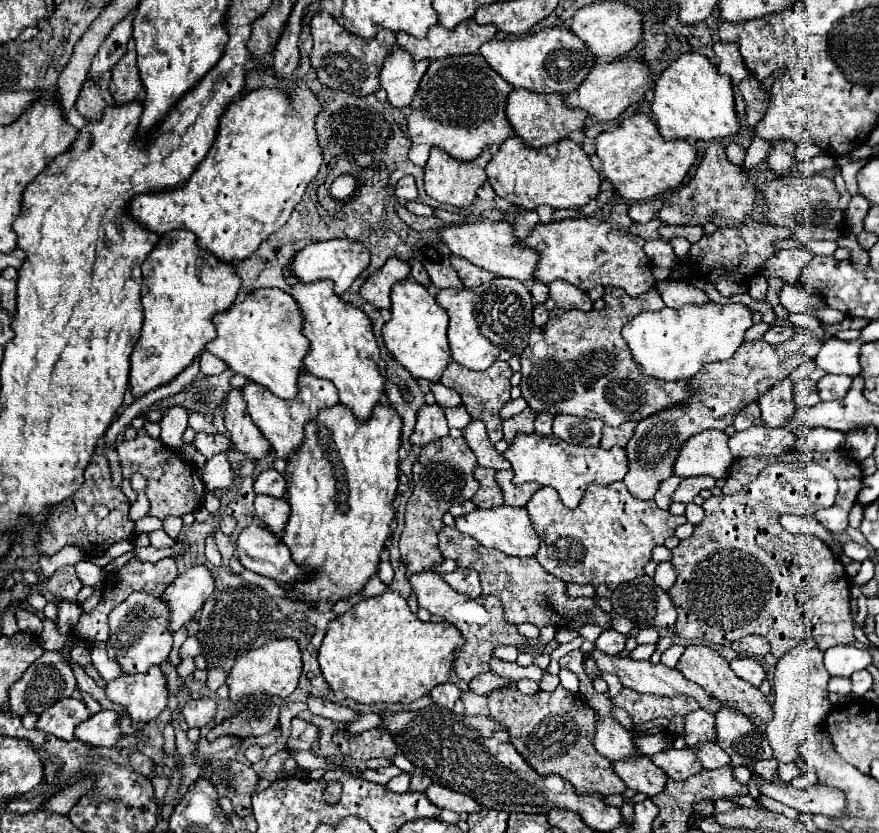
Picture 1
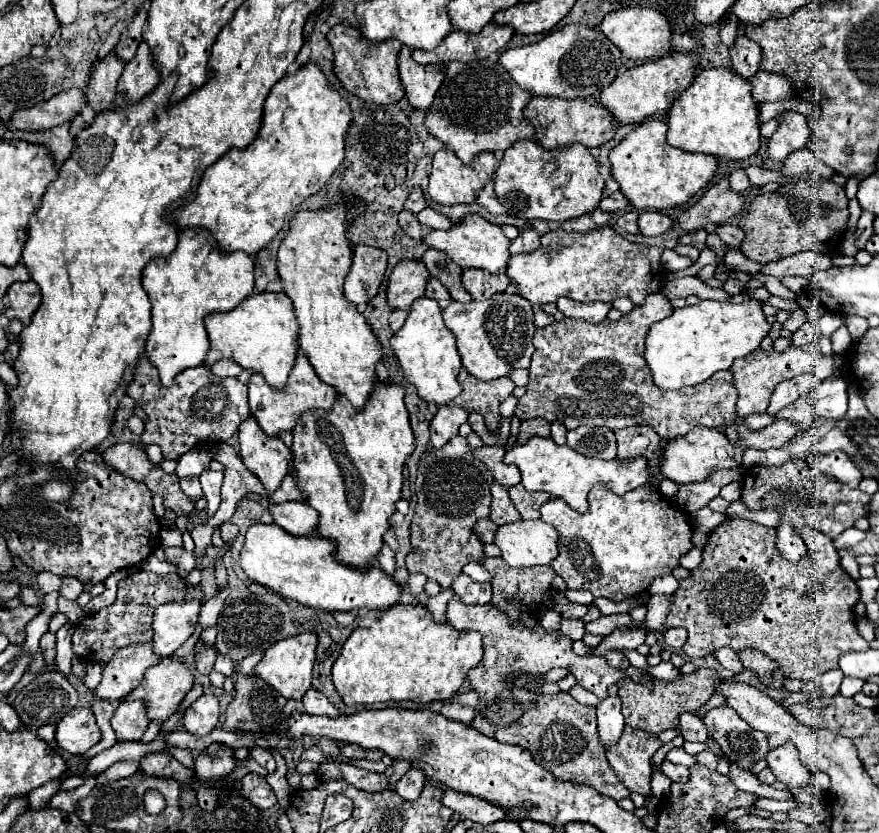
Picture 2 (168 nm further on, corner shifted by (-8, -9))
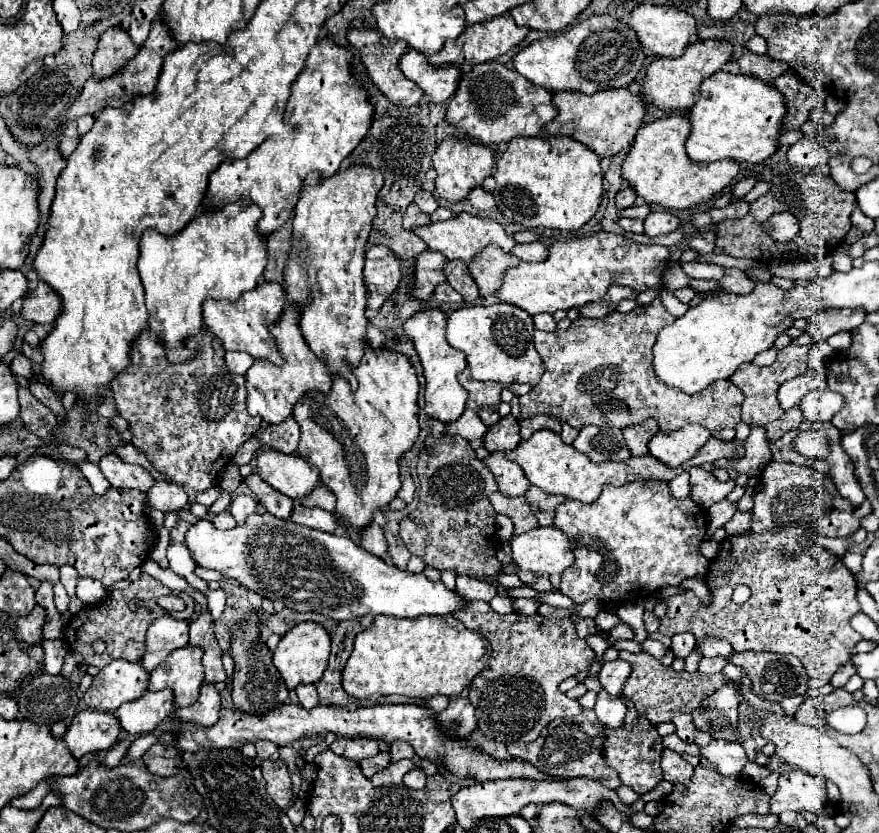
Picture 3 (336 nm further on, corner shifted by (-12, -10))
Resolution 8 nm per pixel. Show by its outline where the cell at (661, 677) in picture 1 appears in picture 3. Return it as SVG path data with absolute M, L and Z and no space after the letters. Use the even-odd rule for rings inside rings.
M470 602L454 616L470 630L484 634L492 646L486 668L470 684L470 702L476 708L478 728L496 742L532 742L540 730L554 718L572 718L580 712L576 700L558 690L560 682L588 672L594 660L600 660L586 640L576 636L568 618L520 616L516 612L500 616L486 602Z

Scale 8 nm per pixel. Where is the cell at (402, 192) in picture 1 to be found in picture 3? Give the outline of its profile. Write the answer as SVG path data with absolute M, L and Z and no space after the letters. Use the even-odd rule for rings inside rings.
M424 190L414 196L414 202L418 204L418 208L420 208L424 214L432 214L432 212L438 208L438 202L434 200L434 196L432 196L430 192L424 192Z

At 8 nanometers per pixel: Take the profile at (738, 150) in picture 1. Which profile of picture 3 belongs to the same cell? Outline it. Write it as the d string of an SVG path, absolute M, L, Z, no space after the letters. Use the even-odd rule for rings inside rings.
M752 176L752 178L744 178L744 180L736 182L734 188L732 188L732 194L734 194L736 198L742 198L744 194L748 194L748 192L754 188L754 184L756 184L758 180L760 180L758 176Z

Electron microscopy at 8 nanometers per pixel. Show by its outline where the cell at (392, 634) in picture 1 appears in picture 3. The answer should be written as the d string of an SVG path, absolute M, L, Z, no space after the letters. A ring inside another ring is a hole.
M452 614L395 618L374 616L374 622L354 638L354 650L342 672L342 686L356 700L388 694L432 698L436 694L458 696L486 666L490 644L480 632L468 630Z

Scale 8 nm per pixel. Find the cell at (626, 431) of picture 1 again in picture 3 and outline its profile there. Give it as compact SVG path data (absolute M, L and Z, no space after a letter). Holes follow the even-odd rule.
M650 418L648 422L628 426L622 432L624 432L624 440L628 444L630 454L632 456L646 456L648 454L648 442L658 432L658 422Z

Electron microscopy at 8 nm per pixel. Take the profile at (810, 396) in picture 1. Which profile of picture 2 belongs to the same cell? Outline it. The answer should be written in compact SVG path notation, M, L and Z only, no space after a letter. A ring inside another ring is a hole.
M802 395L802 397L796 399L792 405L784 407L784 409L776 415L776 419L788 419L788 421L792 421L798 429L806 429L806 427L812 425L812 421L816 419L816 415L814 415L808 399Z

